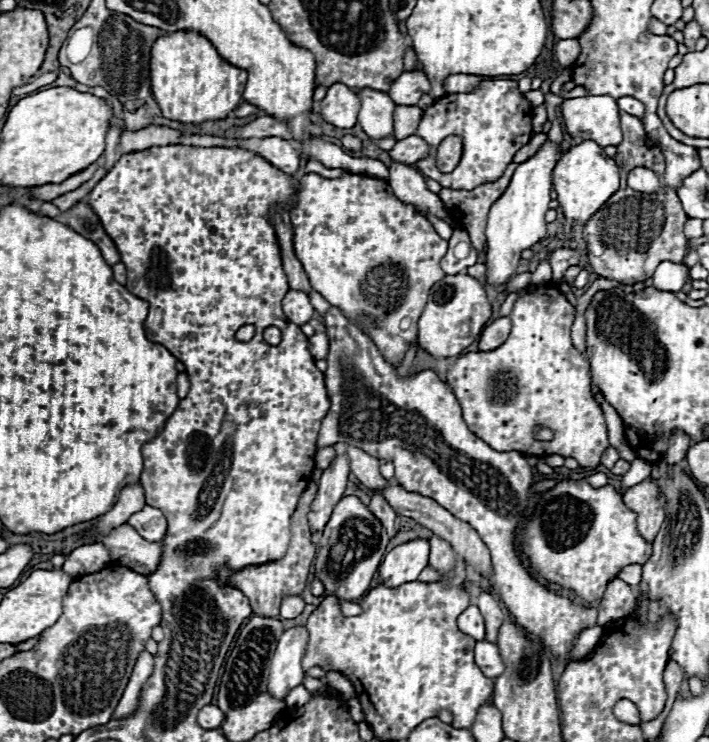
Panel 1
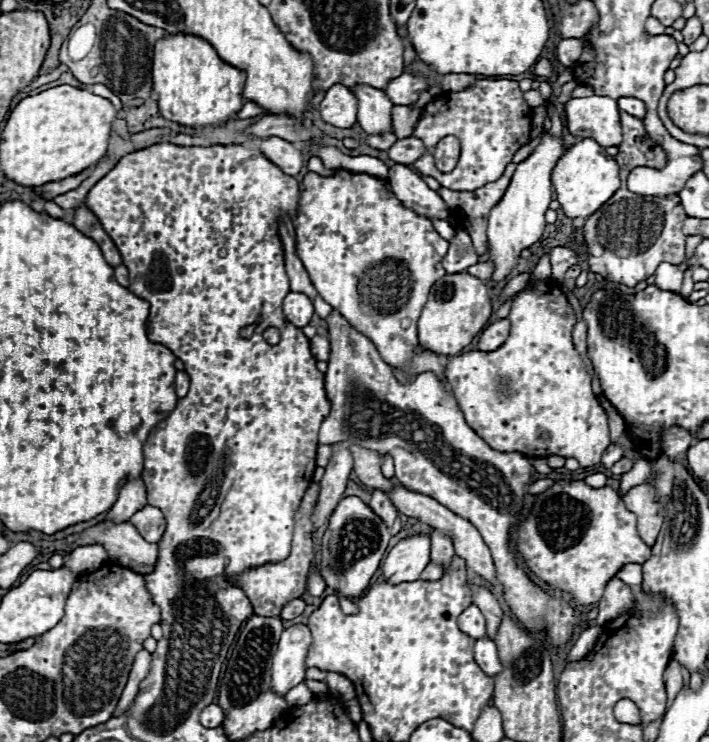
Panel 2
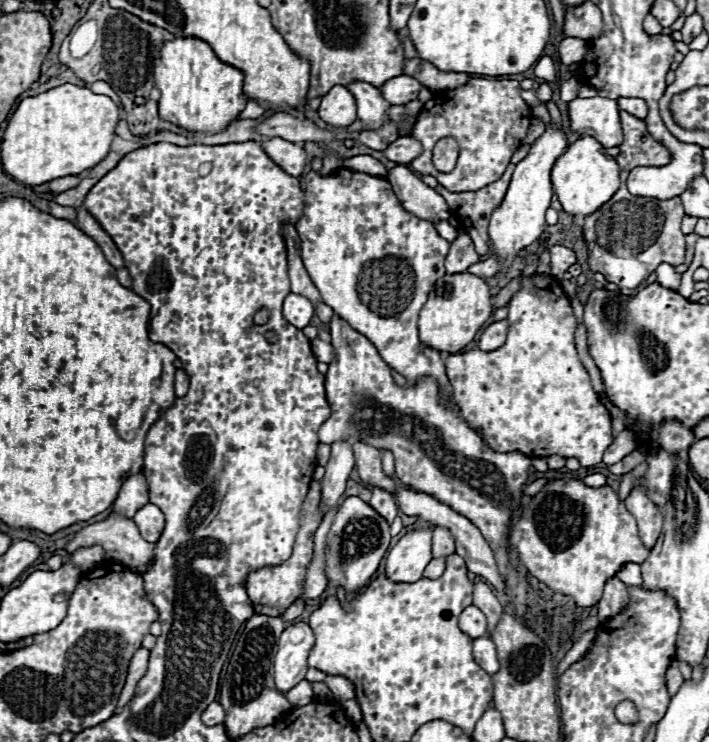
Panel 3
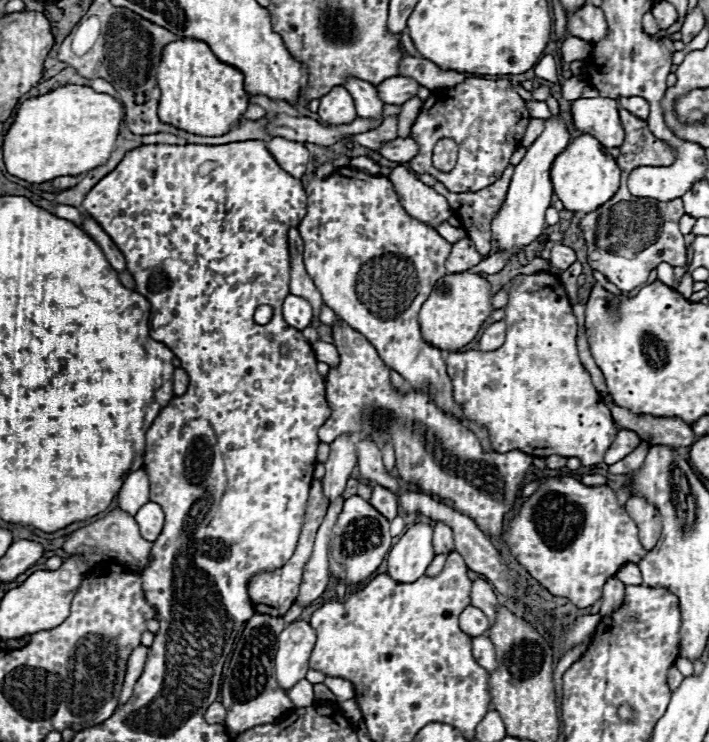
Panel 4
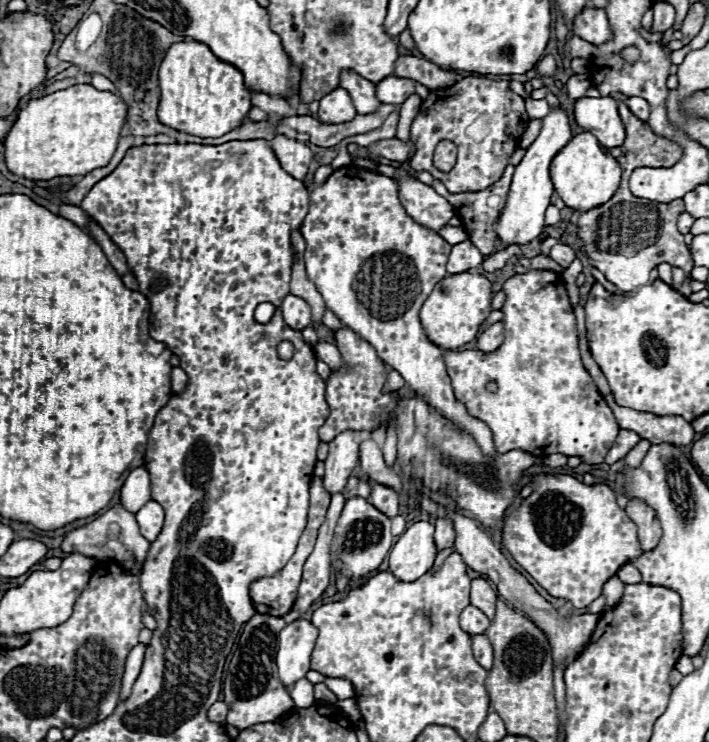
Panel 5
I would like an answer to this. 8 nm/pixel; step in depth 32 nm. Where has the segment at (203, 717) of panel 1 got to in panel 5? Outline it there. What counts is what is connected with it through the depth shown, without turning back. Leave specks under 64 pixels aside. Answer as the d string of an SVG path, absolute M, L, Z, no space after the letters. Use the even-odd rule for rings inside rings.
M214 702L208 710L208 720L222 724L226 720L226 714L228 714L228 706L224 702Z

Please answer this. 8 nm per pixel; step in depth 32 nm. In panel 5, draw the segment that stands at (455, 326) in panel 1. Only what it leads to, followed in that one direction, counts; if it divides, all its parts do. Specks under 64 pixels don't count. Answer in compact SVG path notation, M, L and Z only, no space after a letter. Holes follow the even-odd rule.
M462 272L462 276L446 276L442 278L428 300L424 302L420 310L420 322L424 326L426 338L434 342L438 348L444 350L456 350L470 340L476 338L480 324L490 316L492 306L492 290L490 290L490 280L484 278L478 272Z

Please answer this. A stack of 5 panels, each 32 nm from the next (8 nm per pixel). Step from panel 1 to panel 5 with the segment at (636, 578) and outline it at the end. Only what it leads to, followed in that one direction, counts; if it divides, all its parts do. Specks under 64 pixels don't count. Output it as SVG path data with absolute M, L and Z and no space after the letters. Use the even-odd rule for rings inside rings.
M624 564L624 566L618 570L616 576L618 576L624 584L640 584L640 582L642 582L640 572L638 572L632 564Z

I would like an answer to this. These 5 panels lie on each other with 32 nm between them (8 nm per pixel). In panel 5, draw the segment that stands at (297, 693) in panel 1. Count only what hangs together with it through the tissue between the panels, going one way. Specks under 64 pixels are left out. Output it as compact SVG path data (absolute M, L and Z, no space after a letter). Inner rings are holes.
M306 678L298 680L292 690L290 690L290 698L294 700L296 708L308 708L314 704L314 694L312 694L312 682L308 682Z

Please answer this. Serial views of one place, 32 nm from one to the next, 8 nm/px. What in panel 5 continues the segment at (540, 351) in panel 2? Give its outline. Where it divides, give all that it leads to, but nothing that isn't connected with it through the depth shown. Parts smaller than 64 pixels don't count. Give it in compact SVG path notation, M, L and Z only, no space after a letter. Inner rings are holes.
M550 270L516 274L504 284L504 292L504 344L494 352L464 350L444 354L456 400L466 406L466 412L470 416L482 420L492 430L494 448L500 454L522 448L524 452L530 452L538 458L560 452L564 456L578 456L586 464L604 462L604 456L612 448L620 428L612 410L596 390L590 374L582 366L576 336L576 316L572 312L572 304L568 300L560 274L554 274ZM488 382L496 382L496 392L490 392L486 388Z

